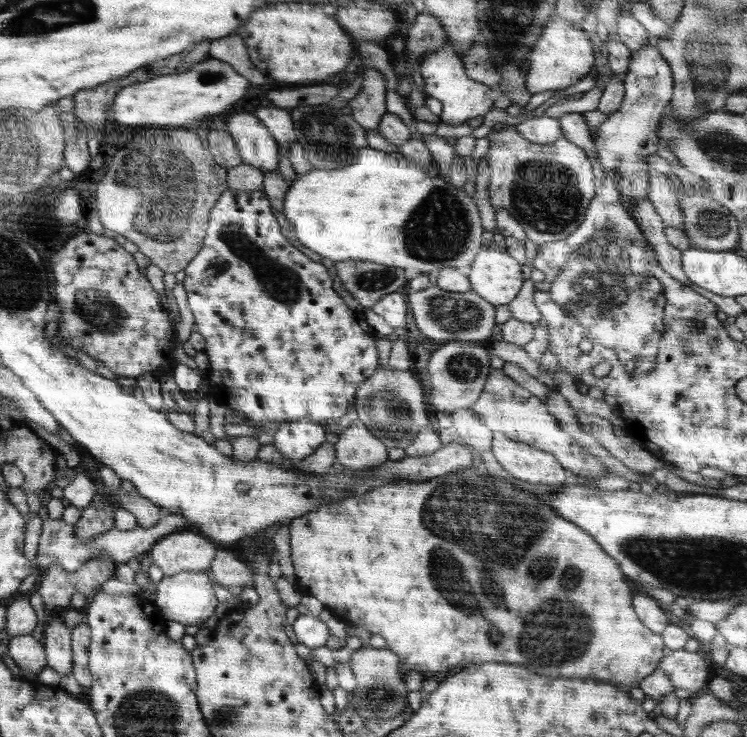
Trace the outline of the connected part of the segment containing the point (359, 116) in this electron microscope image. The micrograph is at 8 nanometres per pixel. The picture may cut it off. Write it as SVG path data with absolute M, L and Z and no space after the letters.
M363 68L362 89L348 101L352 118L365 130L376 130L387 113L385 107L386 85L382 73L373 68Z

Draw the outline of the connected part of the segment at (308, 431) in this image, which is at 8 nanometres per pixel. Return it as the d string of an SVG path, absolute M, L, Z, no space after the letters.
M310 419L283 422L273 434L272 444L288 460L293 458L302 460L326 442L327 431L324 426Z

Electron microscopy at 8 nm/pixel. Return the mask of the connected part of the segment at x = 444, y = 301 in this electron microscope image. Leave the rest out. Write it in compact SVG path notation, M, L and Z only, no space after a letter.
M432 285L420 292L410 293L406 298L418 331L434 341L480 343L491 336L496 324L495 307L473 291L448 292Z

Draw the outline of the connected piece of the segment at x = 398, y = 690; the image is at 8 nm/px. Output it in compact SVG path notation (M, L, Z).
M363 646L354 651L350 664L356 681L354 690L350 691L353 694L351 705L364 720L369 720L369 718L388 720L405 710L404 698L409 690L399 673L399 658L393 650Z

